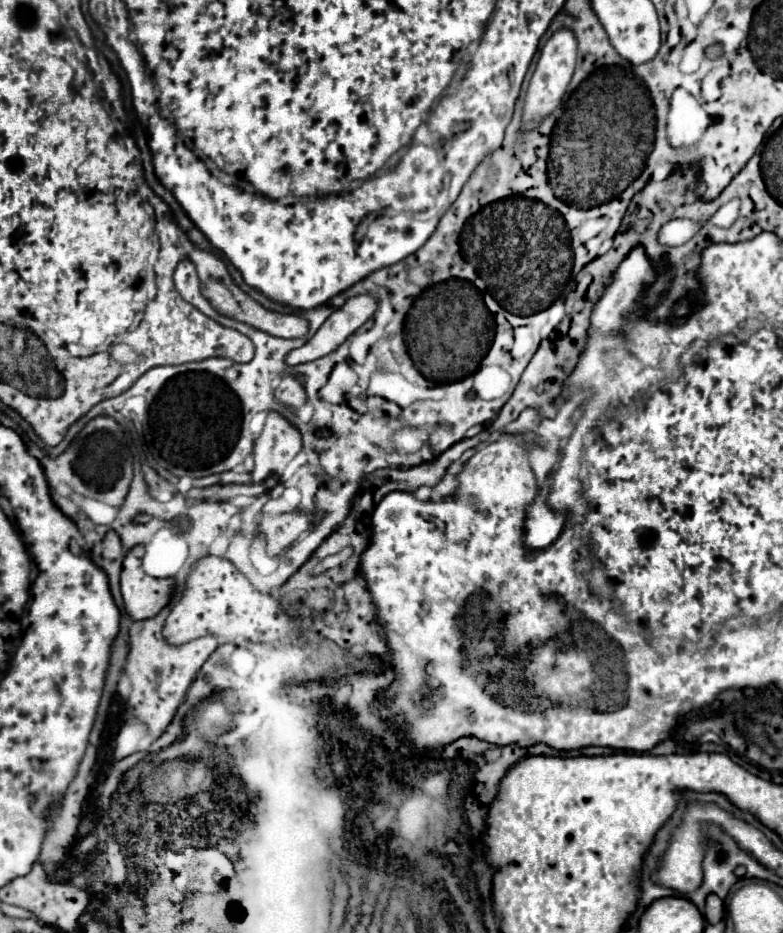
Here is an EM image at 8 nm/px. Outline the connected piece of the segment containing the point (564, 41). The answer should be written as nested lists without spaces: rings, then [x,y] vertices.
[[[560,29],[556,31],[548,43],[544,45],[544,49],[540,51],[540,59],[536,65],[536,71],[530,79],[528,85],[528,93],[524,99],[524,111],[522,111],[522,131],[532,131],[536,129],[544,117],[548,117],[562,101],[562,95],[572,79],[574,73],[574,65],[576,65],[576,37],[570,29]]]

